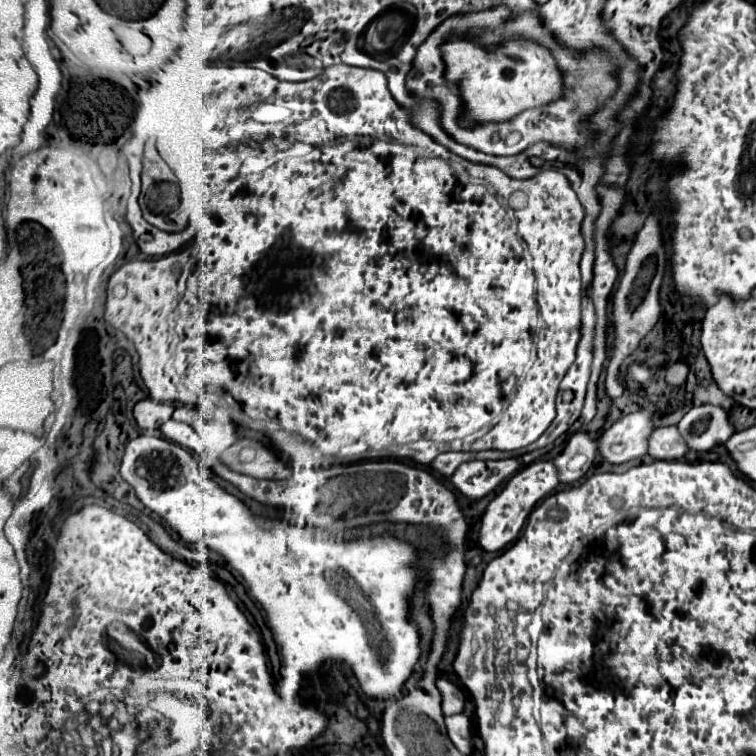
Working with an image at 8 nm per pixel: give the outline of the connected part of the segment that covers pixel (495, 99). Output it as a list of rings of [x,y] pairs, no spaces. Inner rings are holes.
[[[453,35],[445,45],[441,45],[445,57],[445,79],[453,81],[461,89],[461,101],[465,117],[461,127],[477,127],[483,123],[511,121],[517,113],[525,109],[545,107],[562,96],[563,73],[557,67],[553,53],[531,39],[509,39],[497,45],[497,49],[487,49],[475,35]]]

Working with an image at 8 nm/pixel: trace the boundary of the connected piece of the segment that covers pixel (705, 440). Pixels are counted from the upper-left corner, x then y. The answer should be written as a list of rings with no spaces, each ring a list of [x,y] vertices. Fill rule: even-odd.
[[[701,405],[693,407],[679,423],[677,423],[683,439],[689,449],[707,451],[719,443],[729,441],[735,433],[733,423],[723,407],[717,405]]]

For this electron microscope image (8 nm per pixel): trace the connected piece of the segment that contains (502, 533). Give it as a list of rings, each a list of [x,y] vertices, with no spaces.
[[[535,461],[535,463],[527,465],[525,469],[521,469],[519,473],[515,473],[507,481],[503,491],[489,503],[489,507],[485,509],[485,513],[481,517],[479,545],[485,551],[499,551],[499,549],[507,547],[509,543],[513,543],[519,537],[521,529],[527,523],[527,517],[537,507],[537,503],[541,499],[545,499],[549,493],[553,493],[559,487],[559,483],[561,481],[559,481],[557,467],[553,467],[551,461]]]

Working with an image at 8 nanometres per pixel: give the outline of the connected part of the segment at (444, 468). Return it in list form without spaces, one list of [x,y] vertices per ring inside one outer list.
[[[483,451],[483,453],[441,453],[437,455],[437,459],[431,463],[431,467],[443,475],[443,477],[451,477],[455,473],[455,469],[463,463],[463,461],[471,461],[471,459],[503,459],[501,451]]]

